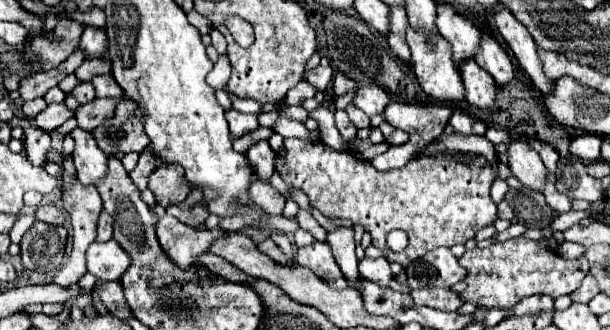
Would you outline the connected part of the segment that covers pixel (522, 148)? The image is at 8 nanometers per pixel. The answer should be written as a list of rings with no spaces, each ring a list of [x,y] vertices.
[[[510,136],[512,142],[508,144],[508,166],[512,174],[528,188],[542,190],[546,180],[546,168],[540,162],[536,150],[528,146],[526,136]]]

